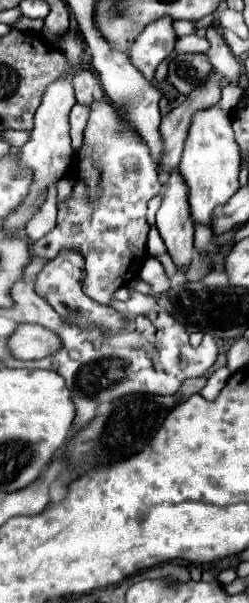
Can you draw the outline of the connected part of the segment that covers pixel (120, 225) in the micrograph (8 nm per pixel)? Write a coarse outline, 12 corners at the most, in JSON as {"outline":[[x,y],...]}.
{"outline":[[108,100],[90,104],[102,194],[78,180],[32,244],[86,260],[84,294],[110,304],[148,256],[162,192],[148,146]]}

